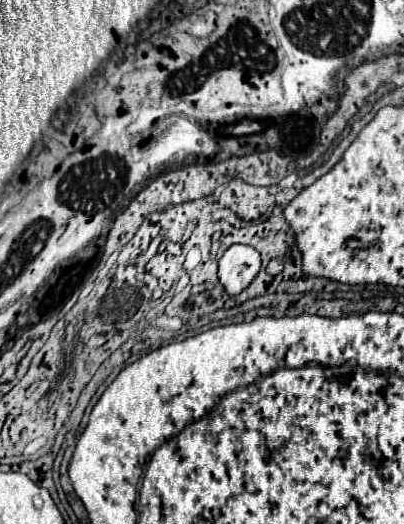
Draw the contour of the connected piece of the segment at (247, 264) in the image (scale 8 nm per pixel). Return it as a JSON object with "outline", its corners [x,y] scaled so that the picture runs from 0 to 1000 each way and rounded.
{"outline":[[[577,466],[542,492],[537,527],[542,527],[542,538],[552,542],[557,557],[572,569],[582,569],[631,534],[641,515],[646,515],[641,481],[611,466]]]}

